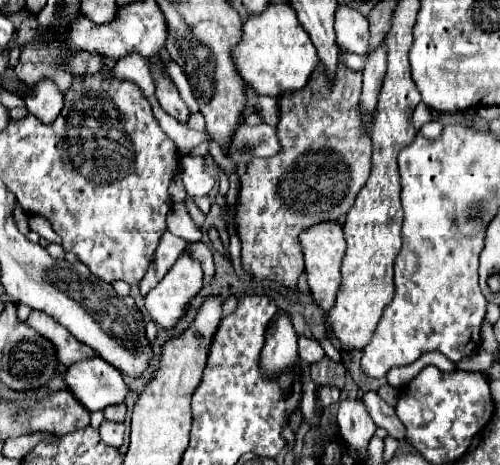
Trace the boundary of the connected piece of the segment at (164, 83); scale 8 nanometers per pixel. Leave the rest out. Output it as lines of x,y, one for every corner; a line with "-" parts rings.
152,60
150,62
150,68
152,68
152,78
156,82
156,98
160,100
160,106
172,118
176,118
178,122
186,124
188,122
188,116
190,116
190,110
184,104
184,100
180,98
176,86
170,82
170,78
166,78
166,74
162,70
162,62
160,60

